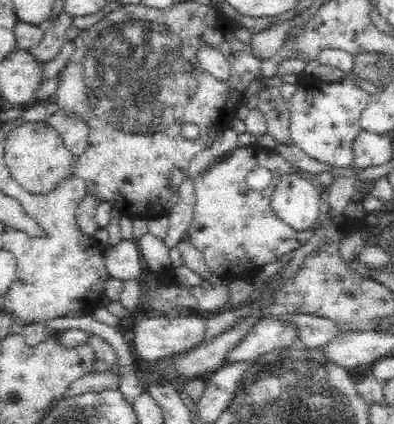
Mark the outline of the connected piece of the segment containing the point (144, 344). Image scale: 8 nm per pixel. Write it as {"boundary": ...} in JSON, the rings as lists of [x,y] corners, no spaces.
{"boundary":[[[177,314],[165,317],[142,318],[134,325],[135,353],[138,363],[150,363],[155,360],[163,360],[171,356],[183,354],[205,342],[207,333],[207,320],[203,317],[180,317]]]}

